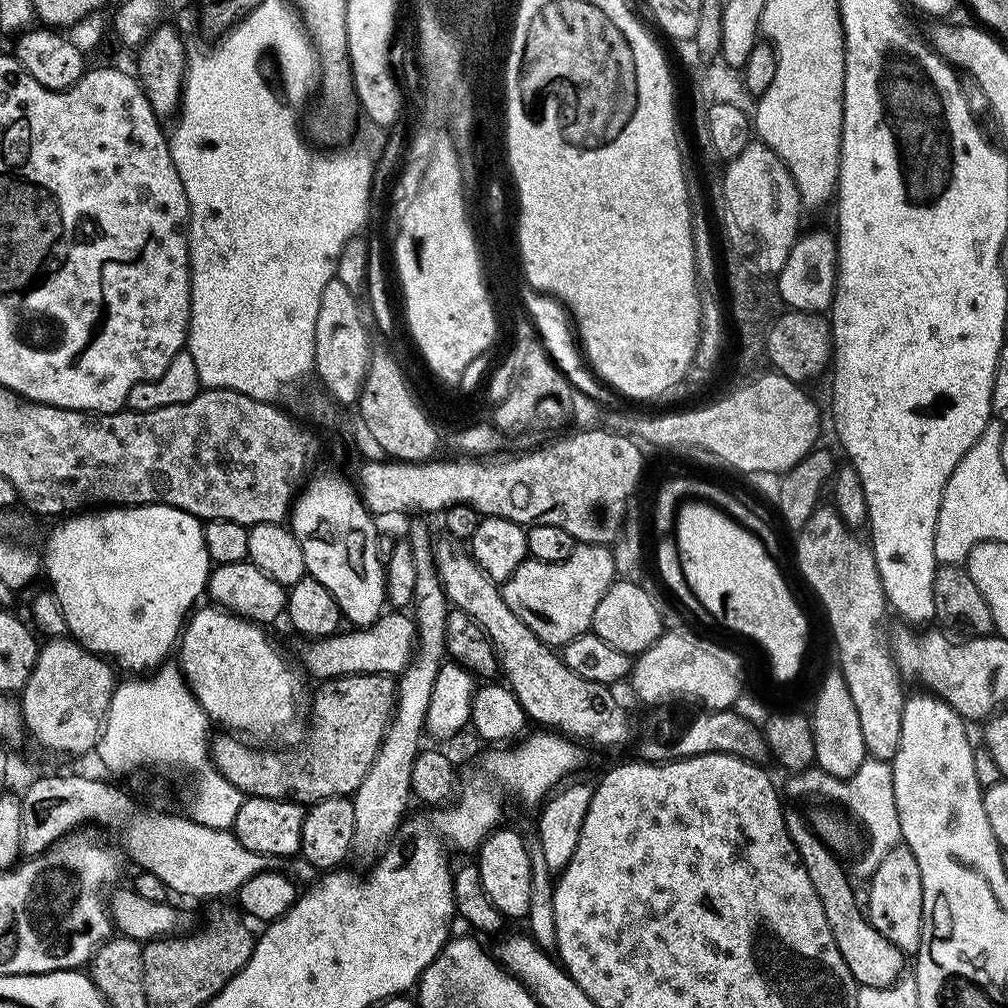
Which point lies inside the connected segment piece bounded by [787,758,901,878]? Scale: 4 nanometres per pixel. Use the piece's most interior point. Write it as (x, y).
(868, 795)

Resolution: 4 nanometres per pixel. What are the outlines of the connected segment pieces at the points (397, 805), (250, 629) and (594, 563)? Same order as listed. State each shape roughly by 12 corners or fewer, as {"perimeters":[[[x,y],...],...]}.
{"perimeters":[[[424,524],[414,550],[416,651],[358,790],[351,855],[371,865],[412,796],[420,732],[445,663],[448,595]],[[197,607],[178,667],[213,725],[299,741],[305,673],[261,625]],[[611,547],[523,560],[506,606],[543,644],[591,629],[616,579]]]}

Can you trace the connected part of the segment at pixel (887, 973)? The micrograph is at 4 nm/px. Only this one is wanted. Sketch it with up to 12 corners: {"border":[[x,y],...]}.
{"border":[[789,807],[786,834],[860,988],[905,975],[906,953],[868,923],[841,857]]}

